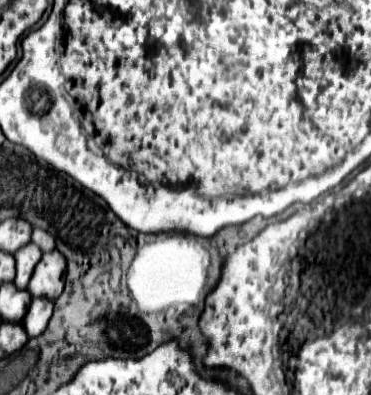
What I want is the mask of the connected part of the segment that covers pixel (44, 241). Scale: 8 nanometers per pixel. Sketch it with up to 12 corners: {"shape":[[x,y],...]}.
{"shape":[[41,228],[33,230],[33,242],[43,252],[55,248],[55,238]]}

